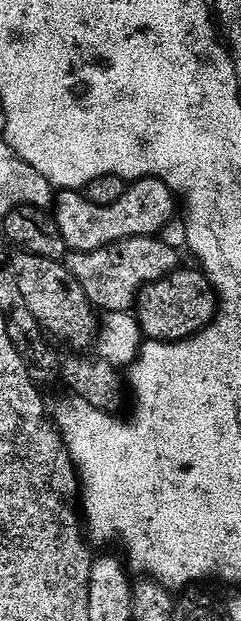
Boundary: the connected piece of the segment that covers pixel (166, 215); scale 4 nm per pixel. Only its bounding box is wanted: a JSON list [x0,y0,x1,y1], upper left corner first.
[53,177,179,251]

